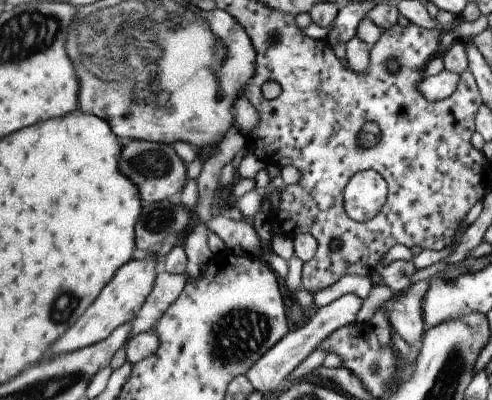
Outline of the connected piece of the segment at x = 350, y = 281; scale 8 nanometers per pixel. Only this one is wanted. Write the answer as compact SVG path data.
M343 276L341 280L337 280L333 286L319 290L319 292L311 292L313 294L313 306L315 308L323 308L331 302L335 302L337 298L345 296L345 294L357 294L361 300L367 298L369 290L371 290L371 278L359 278L359 276Z

